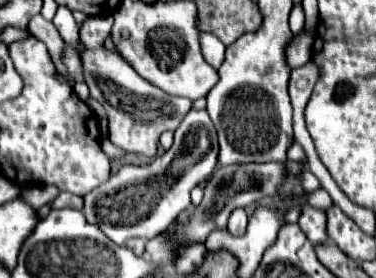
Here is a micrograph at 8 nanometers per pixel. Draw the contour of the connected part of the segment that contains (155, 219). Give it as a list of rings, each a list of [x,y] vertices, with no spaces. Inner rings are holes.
[[[189,111],[175,131],[175,143],[151,165],[123,165],[107,183],[85,195],[85,217],[97,223],[113,243],[123,245],[129,237],[153,239],[165,231],[185,207],[191,205],[191,189],[209,179],[217,165],[217,131],[207,111]]]

